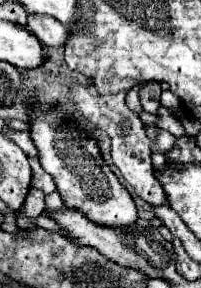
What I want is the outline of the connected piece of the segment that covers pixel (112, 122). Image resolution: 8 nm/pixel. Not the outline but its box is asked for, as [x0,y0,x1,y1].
[69,84,167,208]

